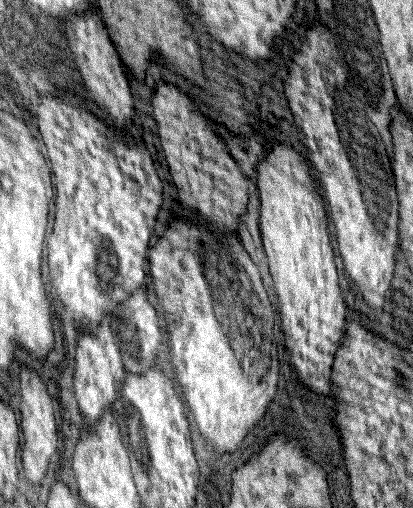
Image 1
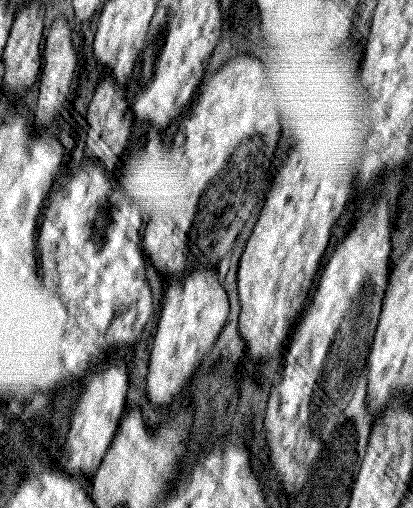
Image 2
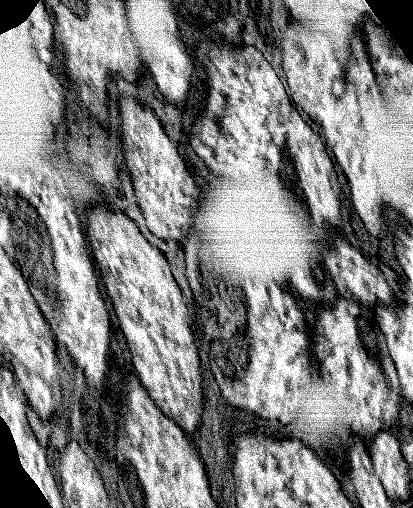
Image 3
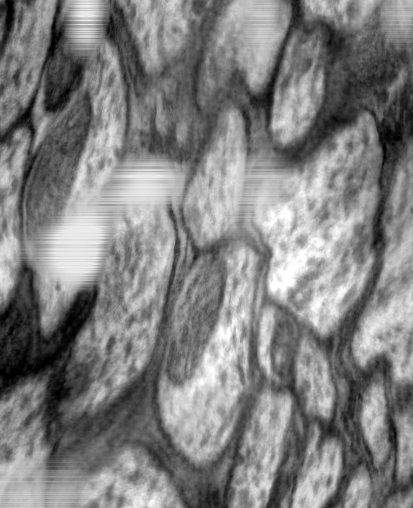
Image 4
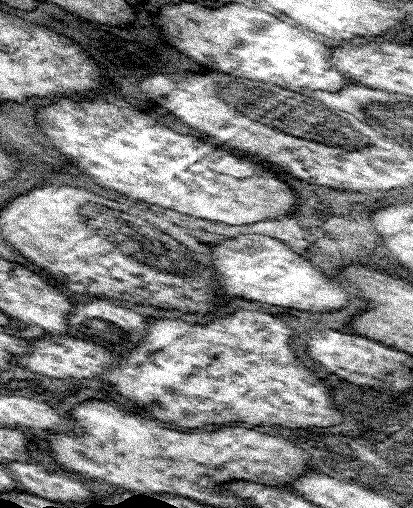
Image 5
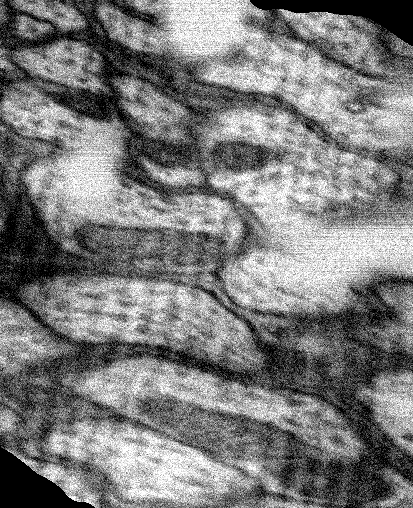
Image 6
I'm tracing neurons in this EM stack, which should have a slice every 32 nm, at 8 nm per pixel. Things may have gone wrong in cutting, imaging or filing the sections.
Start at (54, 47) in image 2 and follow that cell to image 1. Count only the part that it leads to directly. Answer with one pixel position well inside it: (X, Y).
(37, 420)

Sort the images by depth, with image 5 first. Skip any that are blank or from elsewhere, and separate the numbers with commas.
5, 4, 2, 1, 6, 3

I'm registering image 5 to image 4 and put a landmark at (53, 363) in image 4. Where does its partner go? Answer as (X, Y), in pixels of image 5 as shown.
(114, 92)

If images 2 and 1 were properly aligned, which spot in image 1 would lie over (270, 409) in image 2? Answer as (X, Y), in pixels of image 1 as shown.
(292, 104)

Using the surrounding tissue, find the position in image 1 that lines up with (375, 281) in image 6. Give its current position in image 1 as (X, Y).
(134, 72)

